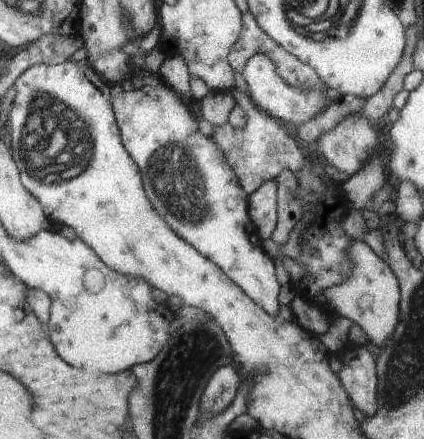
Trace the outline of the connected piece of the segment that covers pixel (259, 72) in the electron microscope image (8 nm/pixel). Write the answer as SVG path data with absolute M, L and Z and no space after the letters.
M255 54L251 56L242 67L242 77L248 85L248 95L246 96L251 103L263 113L274 117L276 120L280 120L285 123L295 123L297 126L301 126L304 122L310 119L316 118L318 113L321 113L331 105L331 103L337 99L337 96L327 92L311 92L310 94L301 93L299 90L293 89L291 86L285 85L285 82L279 77L277 70L275 69L274 63L264 54Z

